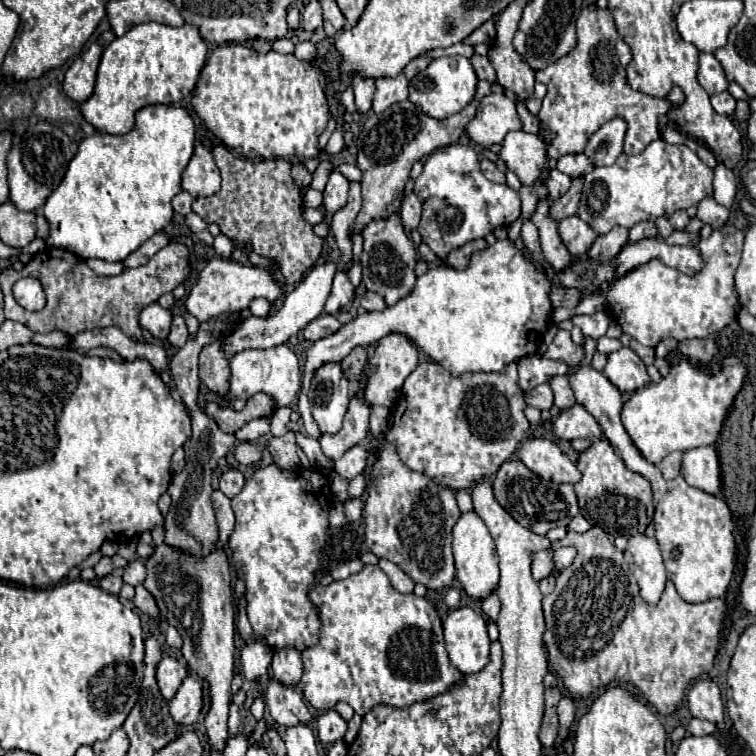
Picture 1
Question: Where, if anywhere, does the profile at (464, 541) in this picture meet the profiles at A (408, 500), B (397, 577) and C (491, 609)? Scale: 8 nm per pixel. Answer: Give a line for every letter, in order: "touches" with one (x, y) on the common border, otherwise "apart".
A: touches (451, 547)
B: apart
C: touches (487, 595)

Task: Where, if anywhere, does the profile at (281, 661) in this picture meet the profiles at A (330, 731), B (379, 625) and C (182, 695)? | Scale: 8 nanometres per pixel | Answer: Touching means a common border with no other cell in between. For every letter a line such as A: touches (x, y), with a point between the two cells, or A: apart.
A: apart
B: touches (302, 669)
C: apart

